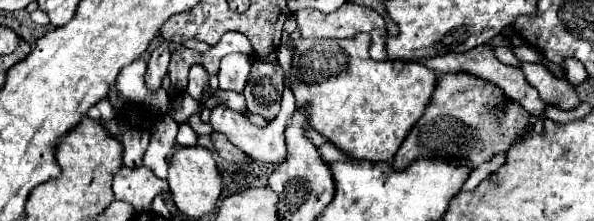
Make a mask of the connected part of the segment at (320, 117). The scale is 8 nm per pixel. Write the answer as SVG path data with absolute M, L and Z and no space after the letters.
M359 33L351 39L297 39L291 41L287 35L283 37L283 45L295 47L293 53L293 69L289 75L291 89L295 93L297 105L309 105L309 123L321 135L325 135L331 143L347 151L353 159L367 161L387 161L395 157L399 145L407 137L409 129L417 123L417 119L431 103L431 95L435 91L435 71L421 63L407 61L373 61L369 57L371 37L367 33Z

